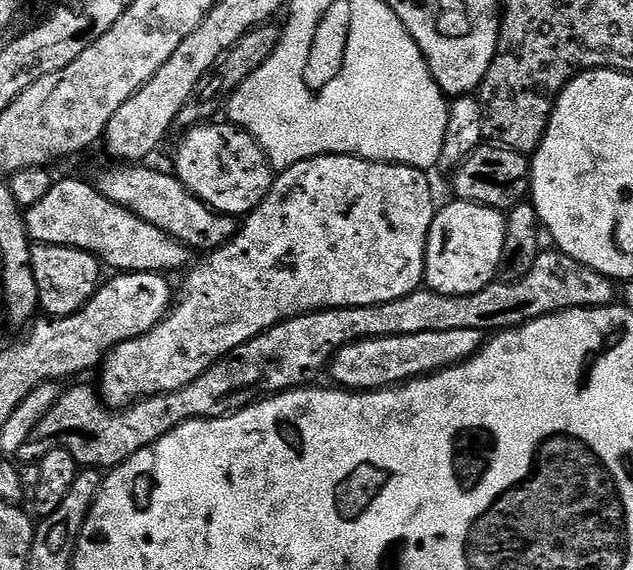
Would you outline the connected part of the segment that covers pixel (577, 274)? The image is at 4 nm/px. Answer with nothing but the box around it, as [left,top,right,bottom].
[16,249,614,469]

